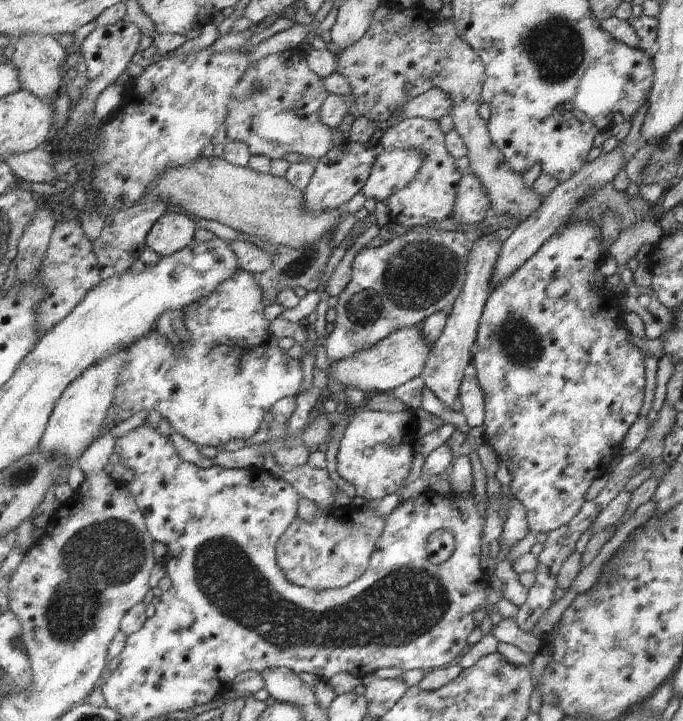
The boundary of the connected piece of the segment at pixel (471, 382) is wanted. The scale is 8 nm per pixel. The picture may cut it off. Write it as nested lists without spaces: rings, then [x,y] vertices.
[[[466,377],[458,395],[461,412],[470,428],[484,426],[486,420],[485,396],[475,377]]]

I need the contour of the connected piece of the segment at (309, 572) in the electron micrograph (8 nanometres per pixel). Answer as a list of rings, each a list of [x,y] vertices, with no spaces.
[[[351,505],[320,508],[316,522],[299,518],[278,543],[277,562],[292,584],[315,591],[339,589],[357,581],[370,568],[378,541],[386,531],[386,516],[377,516],[375,507],[367,511]]]

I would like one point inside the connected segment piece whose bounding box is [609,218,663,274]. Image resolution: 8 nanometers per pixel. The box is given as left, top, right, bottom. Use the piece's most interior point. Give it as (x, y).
(624, 250)

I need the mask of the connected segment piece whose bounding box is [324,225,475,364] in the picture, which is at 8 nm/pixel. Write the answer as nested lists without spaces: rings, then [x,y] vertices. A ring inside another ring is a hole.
[[[420,225],[381,247],[361,247],[352,265],[351,283],[338,297],[335,307],[338,316],[324,345],[327,358],[334,364],[375,347],[399,330],[421,326],[436,313],[450,315],[466,287],[467,266],[474,246],[475,241],[464,232],[442,232]]]

